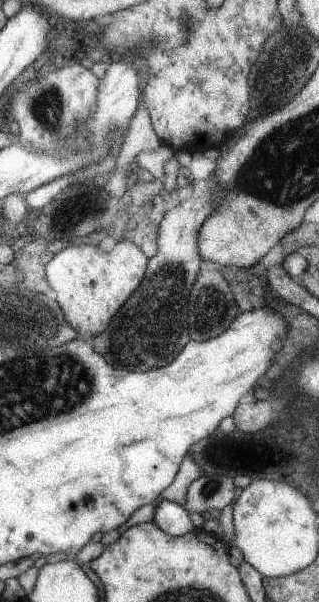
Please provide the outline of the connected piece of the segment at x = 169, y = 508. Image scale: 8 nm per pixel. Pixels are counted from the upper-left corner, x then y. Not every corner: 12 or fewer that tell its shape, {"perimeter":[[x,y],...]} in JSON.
{"perimeter":[[162,500],[153,522],[169,536],[196,528],[177,503]]}

